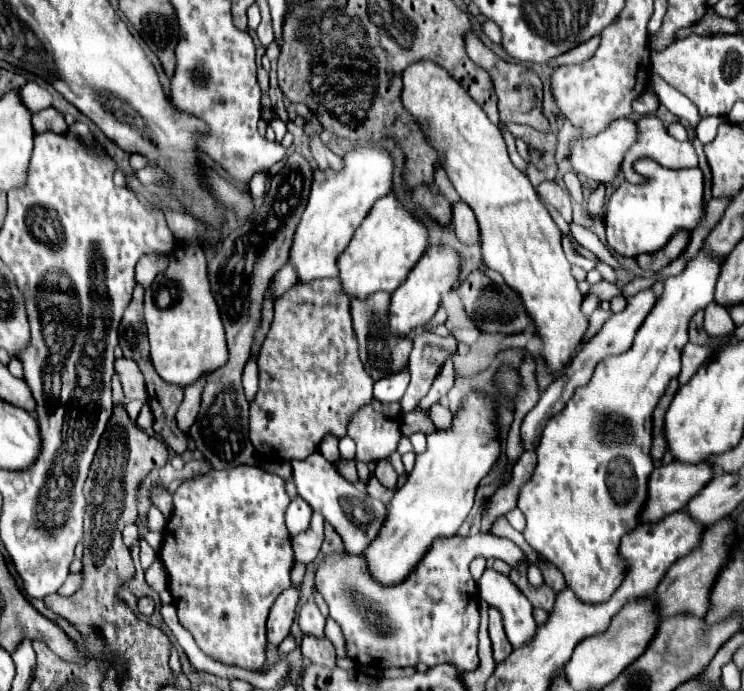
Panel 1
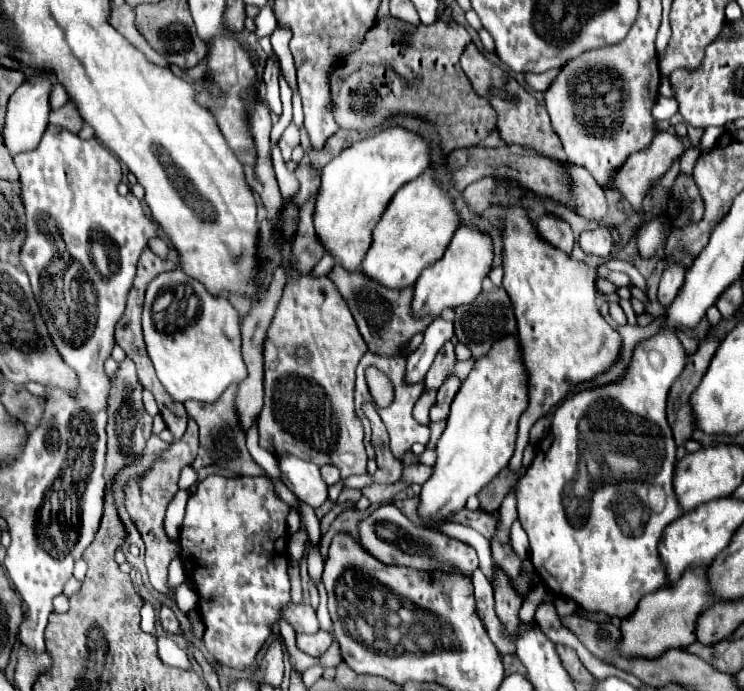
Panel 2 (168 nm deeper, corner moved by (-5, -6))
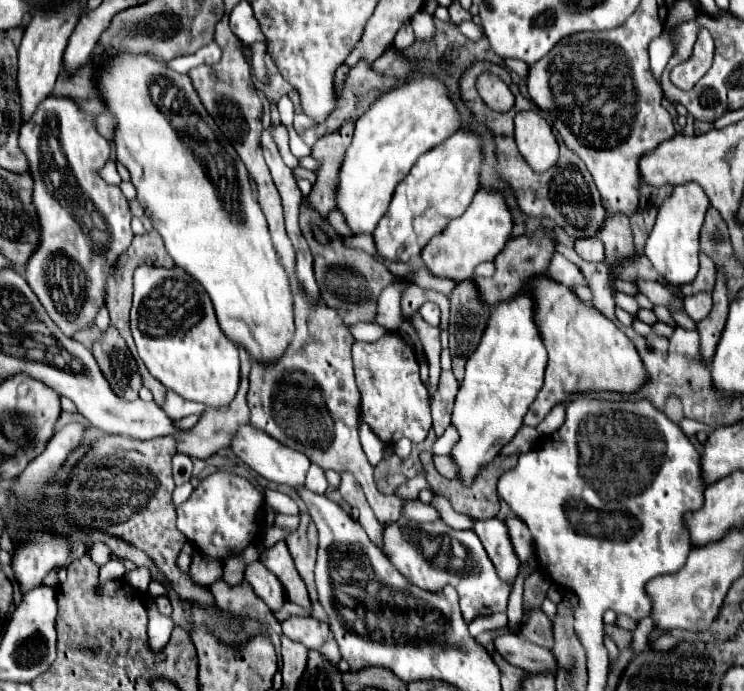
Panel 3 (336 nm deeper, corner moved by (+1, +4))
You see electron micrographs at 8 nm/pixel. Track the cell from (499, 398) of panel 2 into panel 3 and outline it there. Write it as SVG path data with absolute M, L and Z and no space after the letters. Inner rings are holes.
M522 290L490 312L486 332L476 352L466 362L466 376L460 384L452 412L452 424L460 432L452 458L460 468L464 486L474 482L478 470L492 462L522 426L524 414L542 388L546 362L546 348L534 322L532 292Z

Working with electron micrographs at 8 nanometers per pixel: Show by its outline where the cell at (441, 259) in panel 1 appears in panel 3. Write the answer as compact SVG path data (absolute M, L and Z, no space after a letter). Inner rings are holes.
M480 188L470 208L426 244L426 248L422 250L422 262L434 276L452 278L458 282L468 280L472 278L472 272L480 262L496 258L496 254L508 242L512 226L514 222L506 198L494 188Z

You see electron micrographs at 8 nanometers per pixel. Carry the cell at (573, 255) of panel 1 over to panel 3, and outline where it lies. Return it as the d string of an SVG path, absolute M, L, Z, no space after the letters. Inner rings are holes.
M638 280L636 284L638 284L640 292L642 292L644 296L648 296L648 300L650 300L652 304L666 306L666 308L670 308L670 310L684 310L682 298L680 298L676 292L668 290L666 286L662 286L662 284L658 284L658 282L646 282L646 280Z

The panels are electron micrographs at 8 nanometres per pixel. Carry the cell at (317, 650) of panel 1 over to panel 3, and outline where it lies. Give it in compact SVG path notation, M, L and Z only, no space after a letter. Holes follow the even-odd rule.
M290 616L282 622L282 632L294 642L304 644L310 650L320 650L328 640L330 630L328 624L318 622L312 616Z

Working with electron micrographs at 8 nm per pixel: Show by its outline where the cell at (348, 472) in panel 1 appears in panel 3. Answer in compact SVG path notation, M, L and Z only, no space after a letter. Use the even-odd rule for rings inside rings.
M434 456L434 468L444 476L444 478L454 478L458 480L458 468L454 468L454 462L450 456Z

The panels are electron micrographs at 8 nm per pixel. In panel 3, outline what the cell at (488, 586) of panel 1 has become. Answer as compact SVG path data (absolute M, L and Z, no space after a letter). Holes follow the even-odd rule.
M416 500L416 502L408 502L408 504L402 508L402 518L414 520L414 522L430 522L430 520L438 520L440 514L438 514L436 508L426 506L426 504L422 504L420 500Z

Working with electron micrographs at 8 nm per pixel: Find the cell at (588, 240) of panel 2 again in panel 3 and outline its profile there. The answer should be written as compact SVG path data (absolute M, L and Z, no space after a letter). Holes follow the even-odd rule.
M598 238L576 240L574 250L586 262L604 262L604 246L602 246L602 242Z

